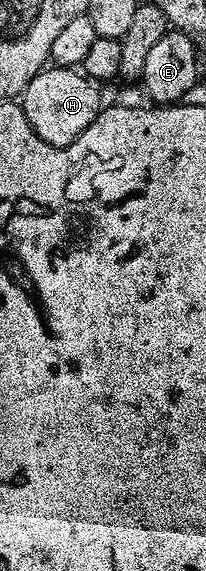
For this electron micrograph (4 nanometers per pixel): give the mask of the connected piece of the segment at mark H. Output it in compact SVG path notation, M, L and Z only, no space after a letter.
M51 65L27 84L20 95L20 105L28 124L49 146L67 146L77 140L96 120L104 101L98 95L99 87L77 69Z

